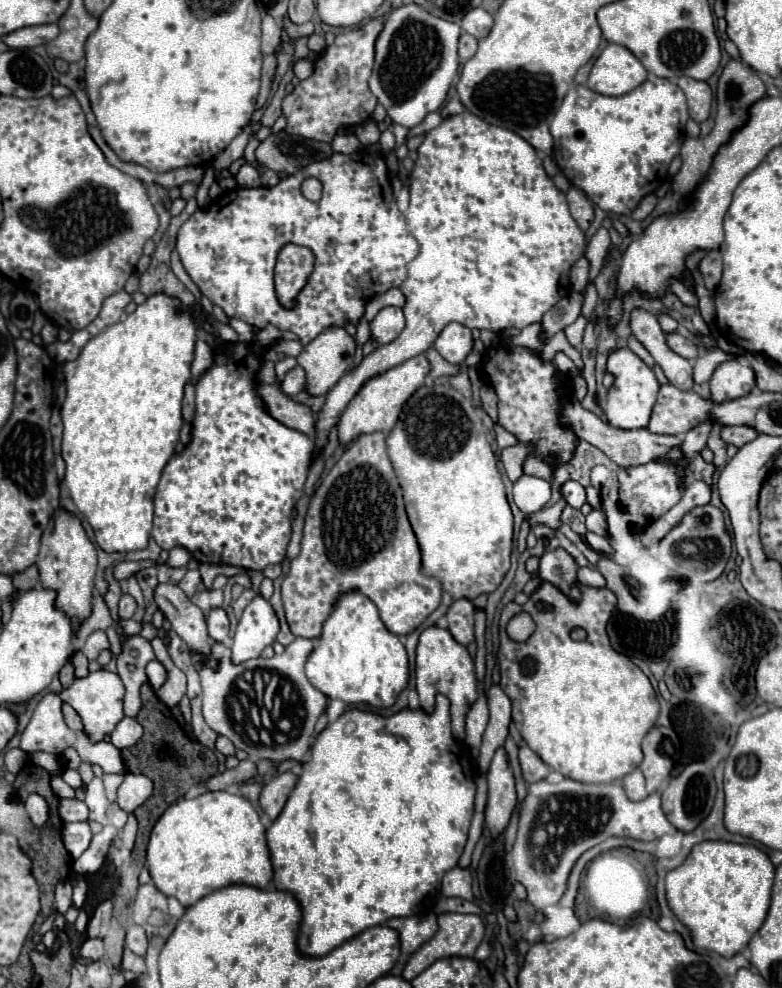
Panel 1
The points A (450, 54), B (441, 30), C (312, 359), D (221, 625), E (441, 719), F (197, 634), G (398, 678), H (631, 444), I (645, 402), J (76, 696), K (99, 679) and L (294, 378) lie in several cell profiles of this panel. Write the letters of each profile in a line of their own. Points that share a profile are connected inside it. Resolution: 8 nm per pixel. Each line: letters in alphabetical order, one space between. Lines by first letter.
A B
C
D
E
F
G
H
I
J K
L

